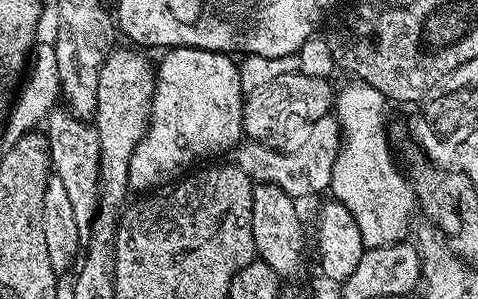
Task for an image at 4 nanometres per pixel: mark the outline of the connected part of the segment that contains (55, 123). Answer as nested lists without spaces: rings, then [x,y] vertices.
[[[55,110],[46,117],[44,131],[50,147],[53,175],[58,176],[60,182],[64,182],[64,190],[72,201],[72,215],[76,218],[79,233],[89,233],[94,218],[100,211],[100,138],[97,127],[69,110]]]

